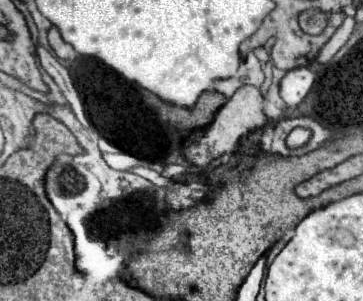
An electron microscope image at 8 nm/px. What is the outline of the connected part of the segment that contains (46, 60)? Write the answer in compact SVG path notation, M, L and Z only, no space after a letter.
M40 43L36 45L36 55L38 55L40 67L54 79L54 83L56 83L56 85L60 87L60 91L64 93L64 97L66 97L66 101L70 103L70 107L72 107L76 119L78 119L84 127L90 129L92 123L90 123L88 113L86 113L86 109L84 109L84 103L82 103L82 99L80 99L80 95L78 95L78 91L76 91L76 87L74 87L74 83L72 83L72 79L70 79L68 69L66 69L46 47L42 47Z

